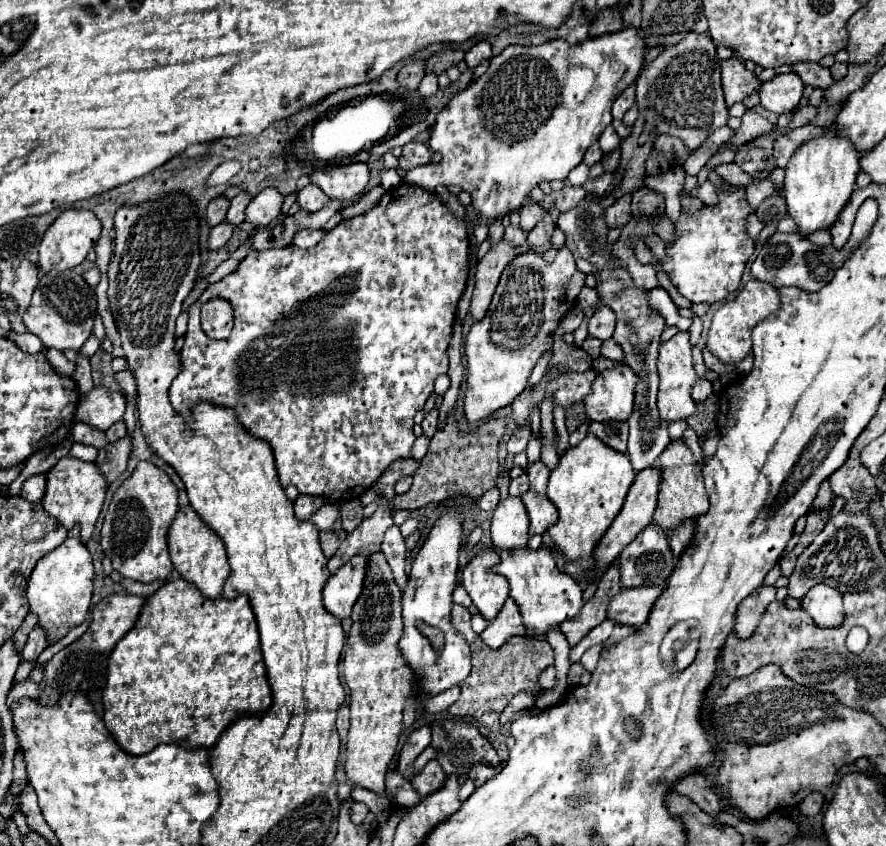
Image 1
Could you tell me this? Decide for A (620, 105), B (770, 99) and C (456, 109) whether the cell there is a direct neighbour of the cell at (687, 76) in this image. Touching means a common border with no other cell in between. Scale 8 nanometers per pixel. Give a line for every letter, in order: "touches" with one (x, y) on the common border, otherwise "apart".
A: touches (634, 92)
B: apart
C: touches (638, 74)

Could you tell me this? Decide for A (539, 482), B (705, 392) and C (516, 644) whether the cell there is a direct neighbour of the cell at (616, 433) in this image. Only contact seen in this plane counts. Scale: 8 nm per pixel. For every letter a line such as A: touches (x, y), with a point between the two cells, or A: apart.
A: apart
B: apart
C: apart

